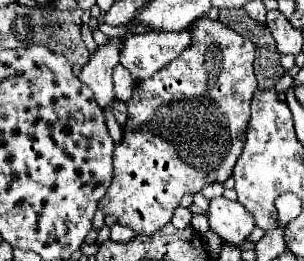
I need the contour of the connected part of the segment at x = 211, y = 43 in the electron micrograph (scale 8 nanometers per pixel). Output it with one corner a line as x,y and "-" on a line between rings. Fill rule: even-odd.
202,16
202,20
194,20
194,24
190,24
190,32
194,32
194,44
190,48
186,48
186,52
182,52
182,56
178,56
178,60
172,60
166,68
158,70
154,76
150,76
148,80
142,80
134,86
134,94
126,102
128,120
122,128
122,140
114,148
114,178
112,178
112,184
110,184
108,192
98,202
98,210
102,210
104,214
116,216
118,224
132,228
136,234
148,234
150,236
150,234
158,232
158,228
162,228
170,222
174,210
180,206
182,196
196,194
208,184
224,182
232,174
232,168
234,168
234,164
236,164
236,160
238,160
238,156
244,148
246,128
248,128
248,120
250,120
250,102
252,102
252,96
254,96
254,90
256,90
256,76
254,76
254,70
252,70
256,46
246,36
240,36
238,32
224,26
220,20
210,20
208,16

